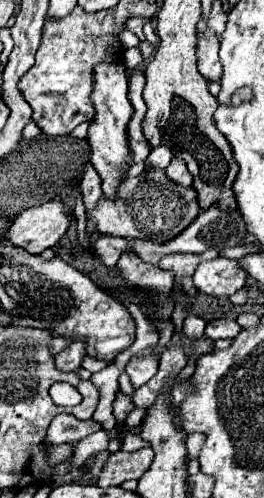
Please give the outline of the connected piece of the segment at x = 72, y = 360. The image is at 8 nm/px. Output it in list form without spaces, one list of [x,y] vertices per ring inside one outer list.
[[[74,341],[62,353],[58,353],[54,357],[56,369],[60,369],[60,371],[76,371],[82,365],[82,357],[84,355],[86,355],[84,343],[82,341]]]

